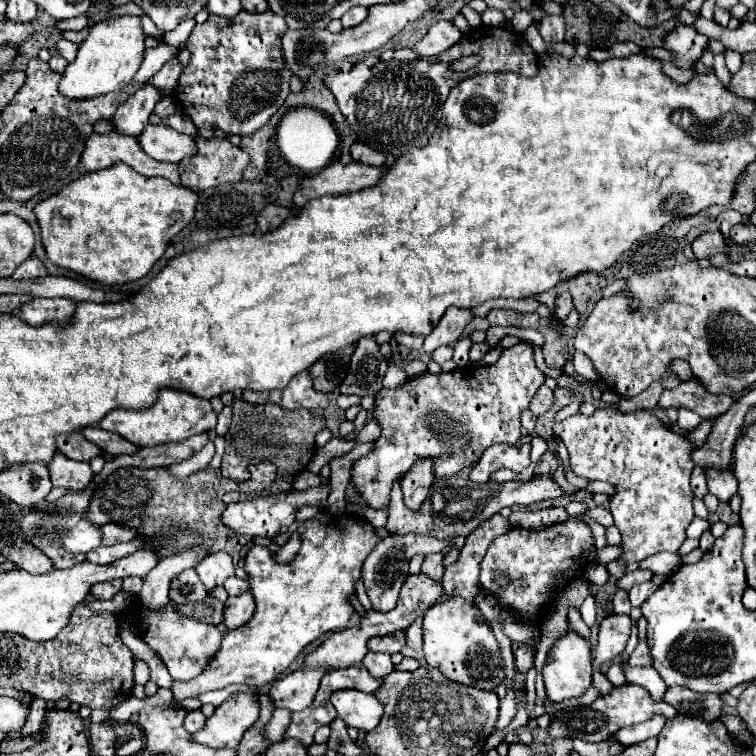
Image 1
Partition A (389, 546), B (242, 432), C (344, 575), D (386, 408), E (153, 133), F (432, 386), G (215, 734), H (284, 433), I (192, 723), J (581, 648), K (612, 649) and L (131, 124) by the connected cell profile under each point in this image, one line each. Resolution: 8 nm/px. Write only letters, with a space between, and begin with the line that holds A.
A
B H
C
D F
E
G
I
J
K
L

